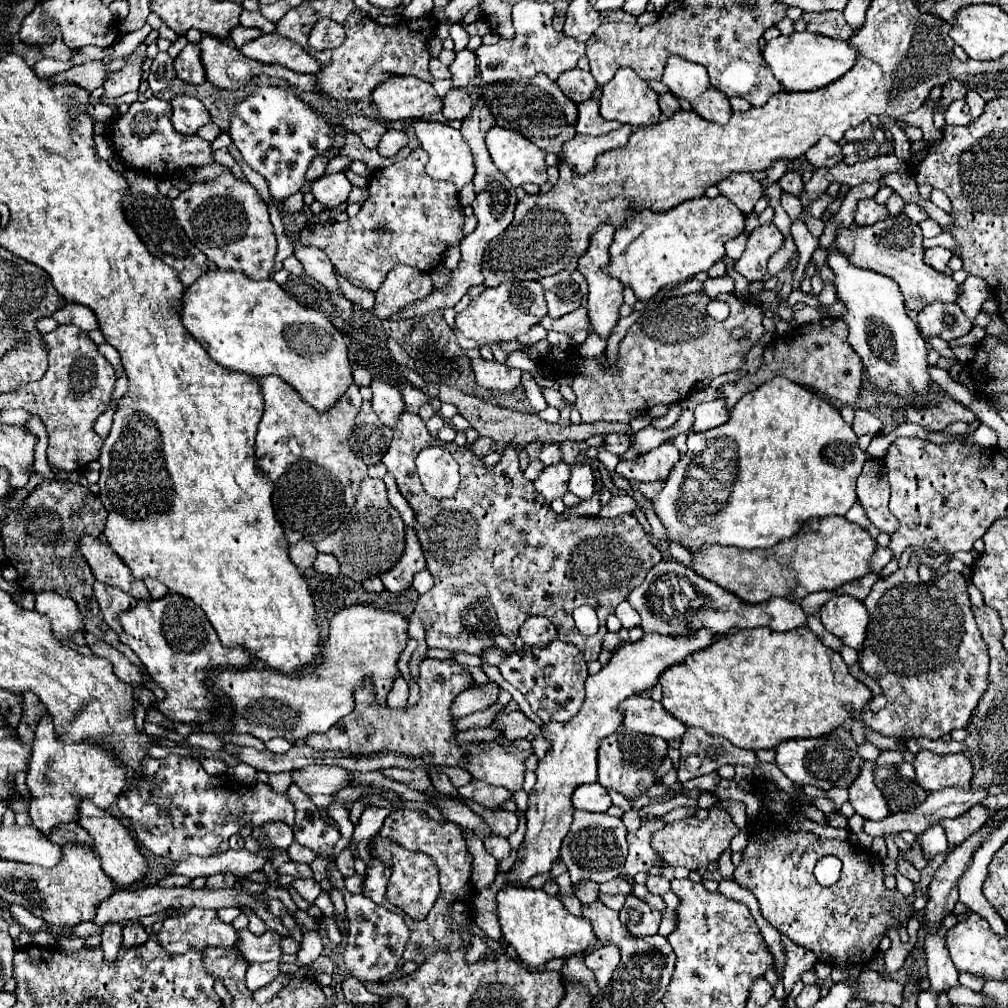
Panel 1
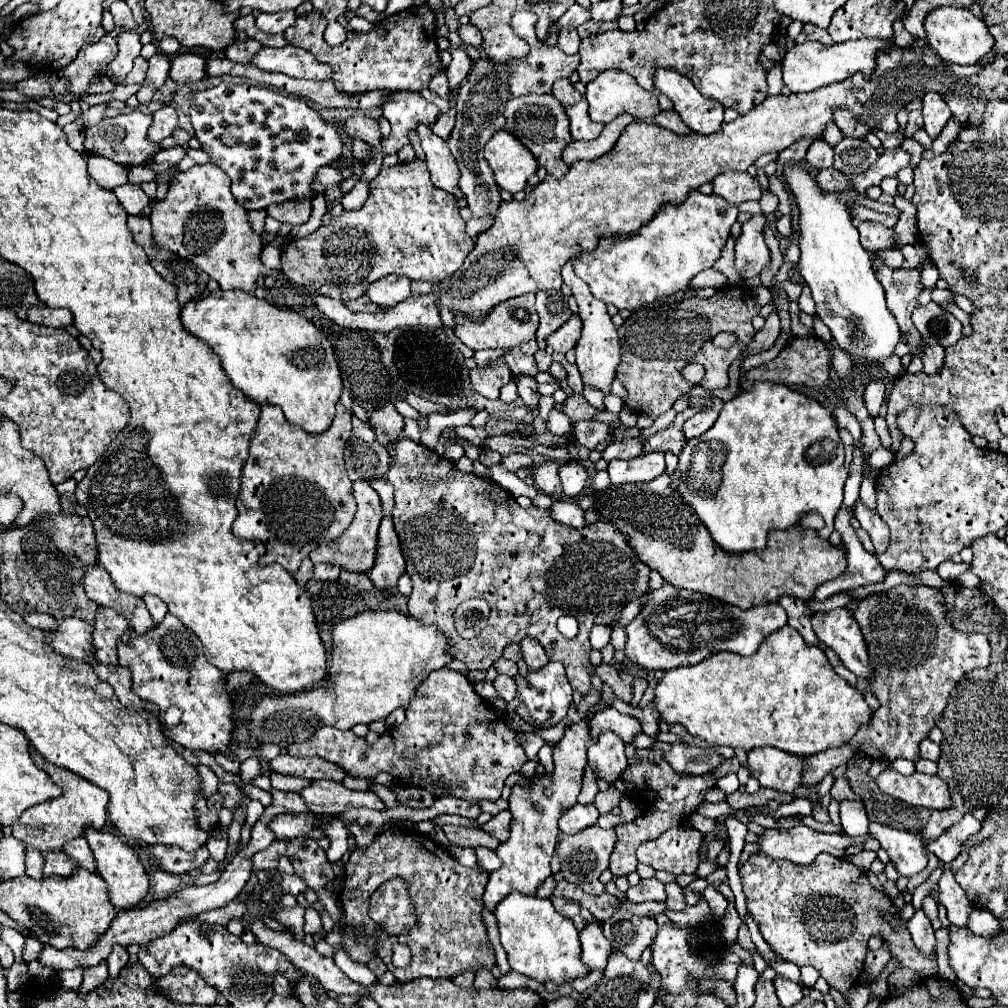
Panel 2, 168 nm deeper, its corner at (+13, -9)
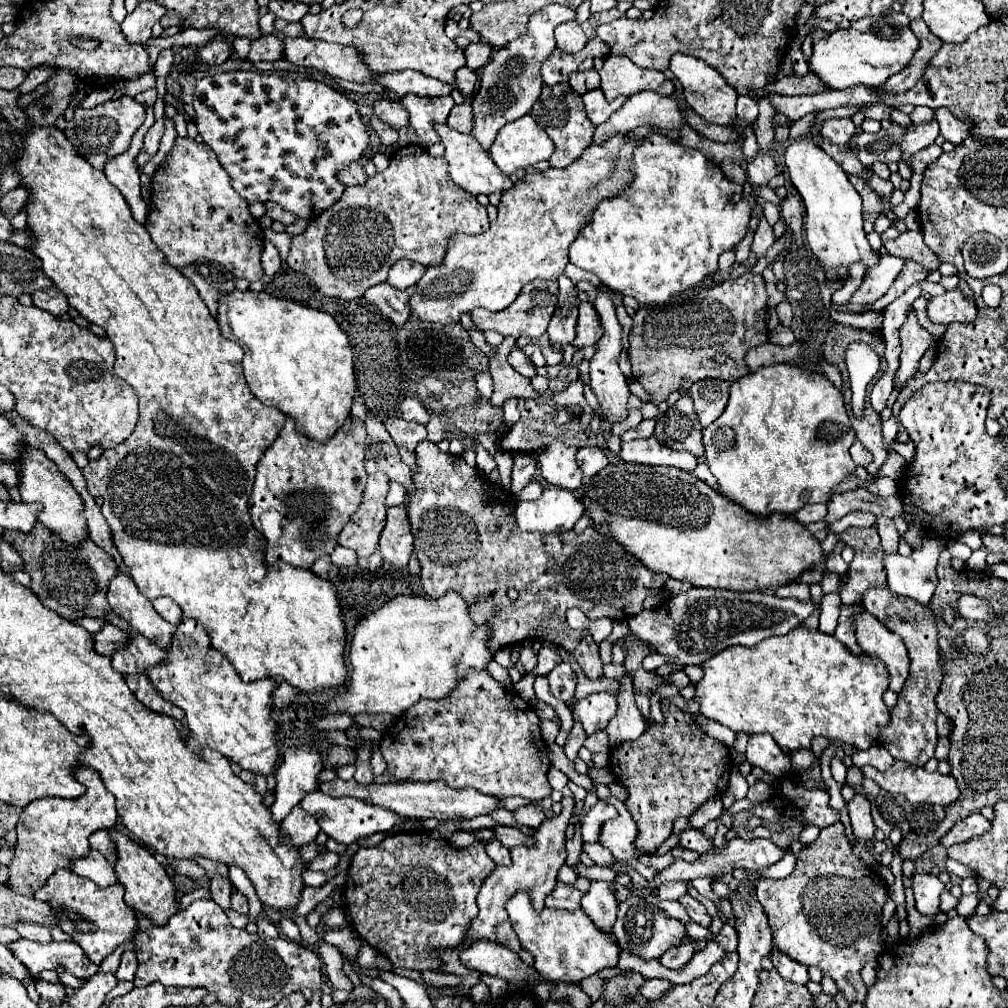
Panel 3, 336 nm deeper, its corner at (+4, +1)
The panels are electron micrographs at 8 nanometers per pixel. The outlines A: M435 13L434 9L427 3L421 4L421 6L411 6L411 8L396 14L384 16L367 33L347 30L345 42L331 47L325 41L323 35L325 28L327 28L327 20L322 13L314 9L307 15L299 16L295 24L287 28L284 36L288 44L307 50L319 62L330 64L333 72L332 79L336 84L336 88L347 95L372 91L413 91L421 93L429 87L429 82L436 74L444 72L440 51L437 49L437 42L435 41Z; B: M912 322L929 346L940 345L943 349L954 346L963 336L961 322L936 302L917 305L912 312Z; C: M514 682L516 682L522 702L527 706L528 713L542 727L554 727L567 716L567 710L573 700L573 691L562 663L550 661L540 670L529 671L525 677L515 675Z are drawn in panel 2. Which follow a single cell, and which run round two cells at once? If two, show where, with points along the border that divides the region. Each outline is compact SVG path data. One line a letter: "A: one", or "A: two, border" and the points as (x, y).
A: one
B: one
C: one

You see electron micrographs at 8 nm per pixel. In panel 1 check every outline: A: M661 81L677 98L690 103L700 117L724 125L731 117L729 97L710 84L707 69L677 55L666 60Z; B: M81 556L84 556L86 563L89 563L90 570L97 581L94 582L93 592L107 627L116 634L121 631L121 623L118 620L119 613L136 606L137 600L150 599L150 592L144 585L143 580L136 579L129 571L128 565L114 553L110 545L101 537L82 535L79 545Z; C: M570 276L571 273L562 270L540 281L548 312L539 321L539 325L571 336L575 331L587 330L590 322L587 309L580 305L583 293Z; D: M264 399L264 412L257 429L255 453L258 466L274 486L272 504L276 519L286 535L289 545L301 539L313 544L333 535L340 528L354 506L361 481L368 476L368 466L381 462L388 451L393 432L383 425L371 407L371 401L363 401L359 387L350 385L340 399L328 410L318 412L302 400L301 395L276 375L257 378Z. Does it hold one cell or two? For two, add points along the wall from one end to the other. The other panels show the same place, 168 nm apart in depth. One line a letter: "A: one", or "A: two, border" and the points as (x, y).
A: one
B: two, border (97, 580), (117, 586), (137, 599)
C: two, border (580, 307), (558, 317), (547, 315)
D: two, border (362, 400), (359, 411), (354, 417), (354, 423), (348, 437), (348, 445), (367, 466)

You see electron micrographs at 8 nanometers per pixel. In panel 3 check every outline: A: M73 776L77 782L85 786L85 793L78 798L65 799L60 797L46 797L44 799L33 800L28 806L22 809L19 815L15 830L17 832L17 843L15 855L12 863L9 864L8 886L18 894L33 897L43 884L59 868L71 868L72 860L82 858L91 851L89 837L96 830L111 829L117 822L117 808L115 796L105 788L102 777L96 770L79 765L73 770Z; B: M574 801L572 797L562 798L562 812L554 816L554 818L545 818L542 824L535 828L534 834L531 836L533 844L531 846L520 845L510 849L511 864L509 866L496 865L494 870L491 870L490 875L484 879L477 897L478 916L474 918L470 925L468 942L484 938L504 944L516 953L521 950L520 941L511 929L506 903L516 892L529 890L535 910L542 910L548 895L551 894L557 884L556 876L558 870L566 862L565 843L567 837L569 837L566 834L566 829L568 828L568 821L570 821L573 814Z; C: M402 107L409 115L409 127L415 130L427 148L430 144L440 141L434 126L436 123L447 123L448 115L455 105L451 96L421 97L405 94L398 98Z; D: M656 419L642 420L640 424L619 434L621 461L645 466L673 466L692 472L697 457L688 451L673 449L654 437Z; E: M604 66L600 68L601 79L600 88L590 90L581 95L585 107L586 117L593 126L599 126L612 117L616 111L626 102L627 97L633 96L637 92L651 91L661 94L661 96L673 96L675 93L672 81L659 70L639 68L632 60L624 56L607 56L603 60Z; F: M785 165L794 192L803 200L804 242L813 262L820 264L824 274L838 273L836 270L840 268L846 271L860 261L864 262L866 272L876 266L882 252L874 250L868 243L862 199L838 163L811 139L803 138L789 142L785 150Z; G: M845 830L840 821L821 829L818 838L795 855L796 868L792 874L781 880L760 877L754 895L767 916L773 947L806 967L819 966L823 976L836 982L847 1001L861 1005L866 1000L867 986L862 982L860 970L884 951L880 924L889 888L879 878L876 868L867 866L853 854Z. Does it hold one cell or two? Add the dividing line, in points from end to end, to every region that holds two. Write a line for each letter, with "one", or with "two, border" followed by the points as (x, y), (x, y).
A: one
B: one
C: one
D: two, border (653, 436), (631, 439), (621, 443)
E: two, border (600, 87), (603, 96), (608, 101), (619, 96), (626, 97)
F: one
G: one

